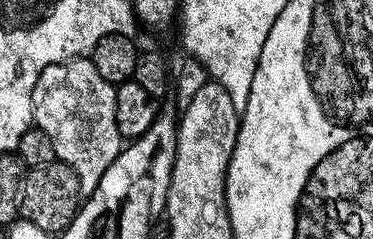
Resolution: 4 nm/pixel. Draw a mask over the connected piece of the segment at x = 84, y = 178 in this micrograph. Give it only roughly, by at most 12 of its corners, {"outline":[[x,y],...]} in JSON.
{"outline":[[50,65],[31,116],[90,195],[125,144],[115,86]]}

